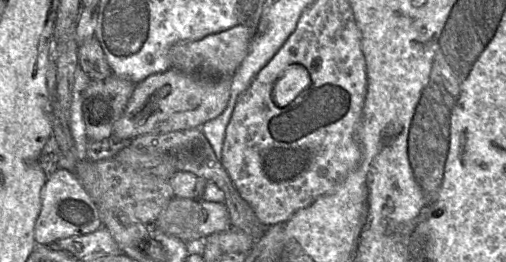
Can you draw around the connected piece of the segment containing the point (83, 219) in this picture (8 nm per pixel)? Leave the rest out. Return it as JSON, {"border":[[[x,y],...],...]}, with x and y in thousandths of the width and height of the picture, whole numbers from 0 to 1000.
{"border":[[[113,645],[95,679],[83,725],[81,786],[67,878],[73,931],[99,935],[125,908],[184,889],[202,866],[192,782],[158,691],[128,645]]]}

